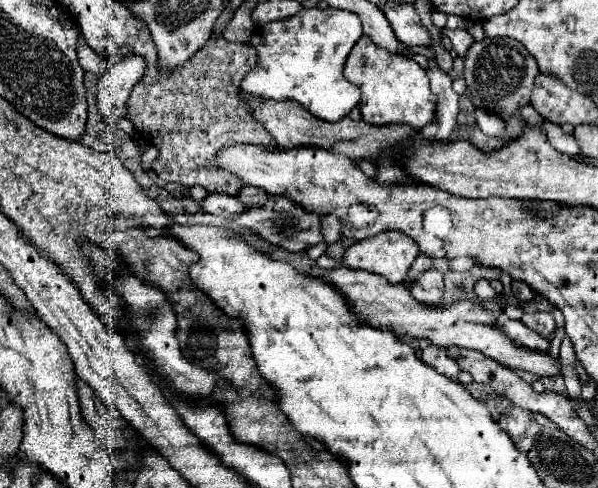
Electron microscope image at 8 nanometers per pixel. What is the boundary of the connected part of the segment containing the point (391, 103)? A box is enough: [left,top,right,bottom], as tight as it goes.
[344,36,438,130]

